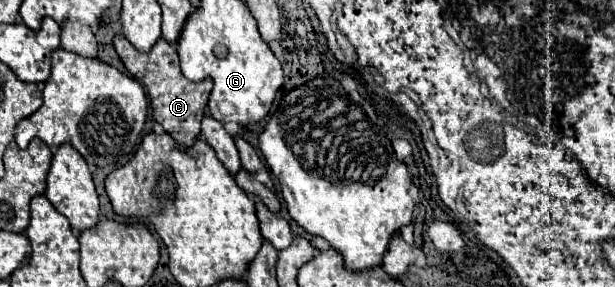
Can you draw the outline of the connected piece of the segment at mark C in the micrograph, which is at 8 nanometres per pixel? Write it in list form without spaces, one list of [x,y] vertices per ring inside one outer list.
[[[117,35],[115,49],[117,49],[123,65],[131,73],[131,77],[137,79],[145,87],[145,91],[151,99],[155,121],[165,129],[165,133],[169,133],[173,139],[179,139],[179,143],[183,143],[183,147],[191,147],[195,143],[195,139],[199,139],[201,119],[207,111],[207,99],[209,99],[213,83],[209,79],[205,79],[203,83],[193,83],[193,81],[185,79],[179,69],[179,55],[177,55],[175,47],[163,39],[159,39],[159,43],[153,47],[153,51],[139,53],[135,47],[131,47],[131,43],[123,35]]]

